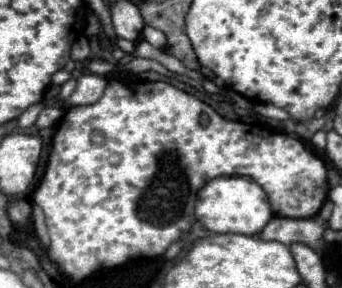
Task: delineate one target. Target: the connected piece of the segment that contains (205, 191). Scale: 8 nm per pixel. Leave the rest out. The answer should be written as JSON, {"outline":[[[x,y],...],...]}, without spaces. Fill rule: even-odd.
{"outline":[[[227,176],[227,178],[209,180],[201,188],[195,200],[195,220],[215,234],[255,236],[265,228],[265,224],[271,218],[273,218],[273,212],[263,188],[257,182],[243,176]]]}

